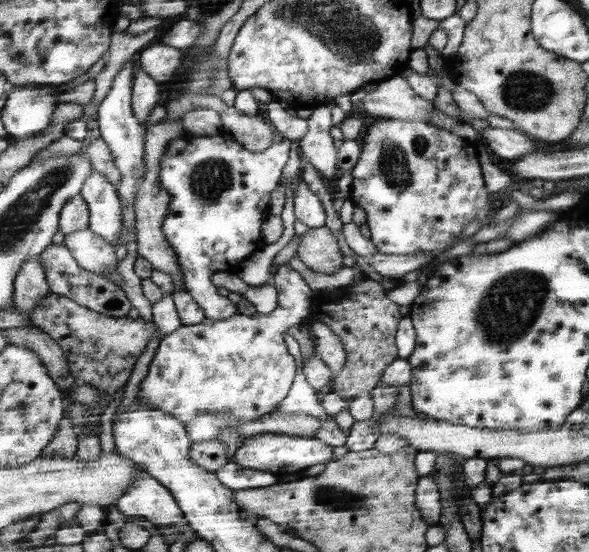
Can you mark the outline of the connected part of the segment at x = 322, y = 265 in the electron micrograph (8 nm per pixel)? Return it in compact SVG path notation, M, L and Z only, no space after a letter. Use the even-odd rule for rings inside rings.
M324 225L309 228L299 237L295 257L309 269L326 274L335 273L344 266L336 237Z

